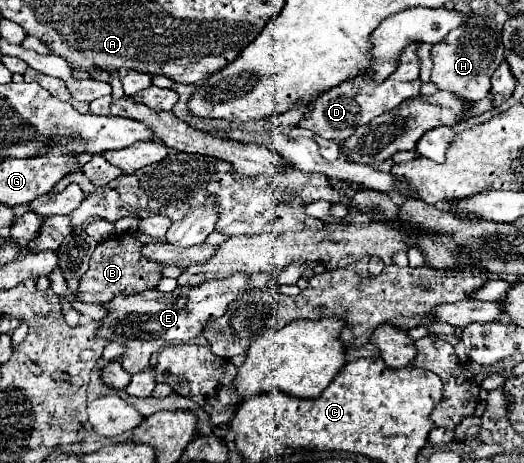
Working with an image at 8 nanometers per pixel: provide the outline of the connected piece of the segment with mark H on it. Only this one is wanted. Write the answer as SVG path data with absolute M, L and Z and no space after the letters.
M471 16L467 20L467 24L451 30L441 42L433 44L431 58L433 58L431 82L439 90L447 90L447 92L455 94L465 104L479 102L491 90L491 82L489 82L491 74L505 60L501 32L499 32L495 20L491 20L487 16Z

